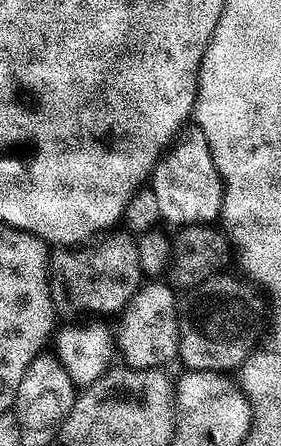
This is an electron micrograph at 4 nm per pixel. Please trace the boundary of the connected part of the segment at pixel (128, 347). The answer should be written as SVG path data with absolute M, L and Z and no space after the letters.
M147 282L132 294L130 302L123 307L117 328L117 352L123 355L122 363L129 368L163 368L179 354L179 309L180 301L175 301L176 289L170 283Z

